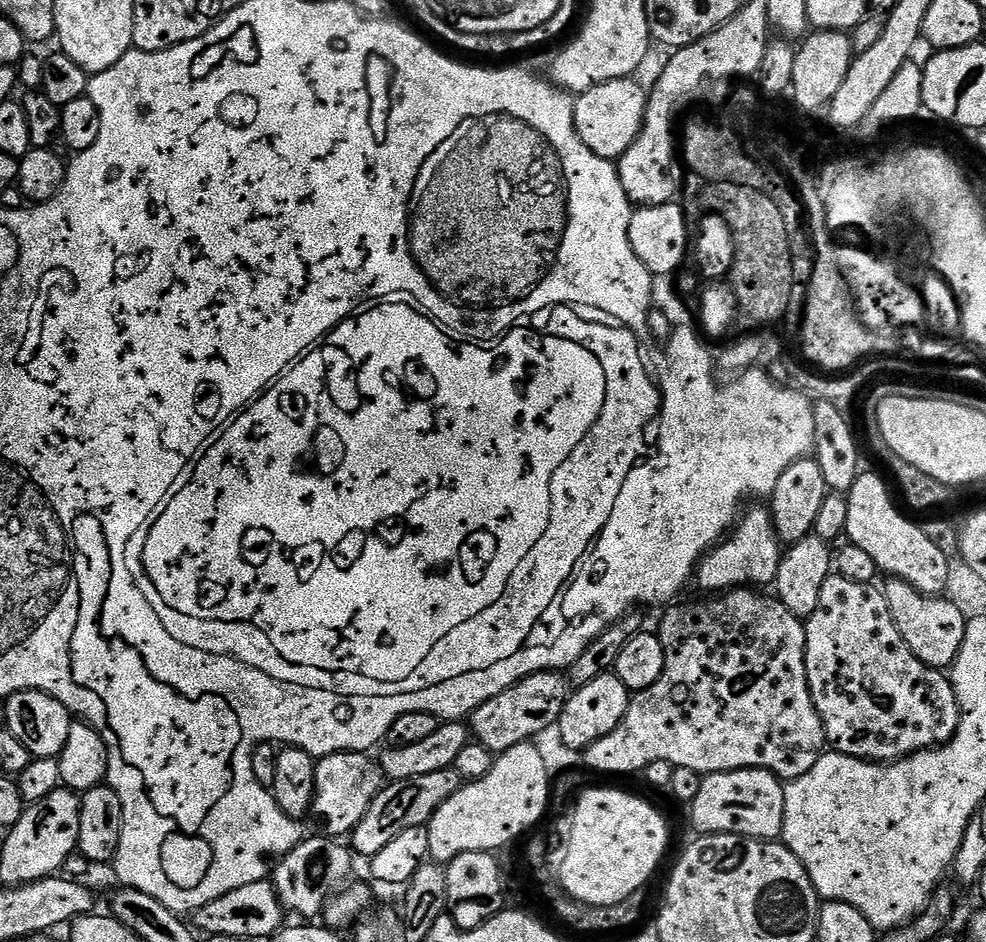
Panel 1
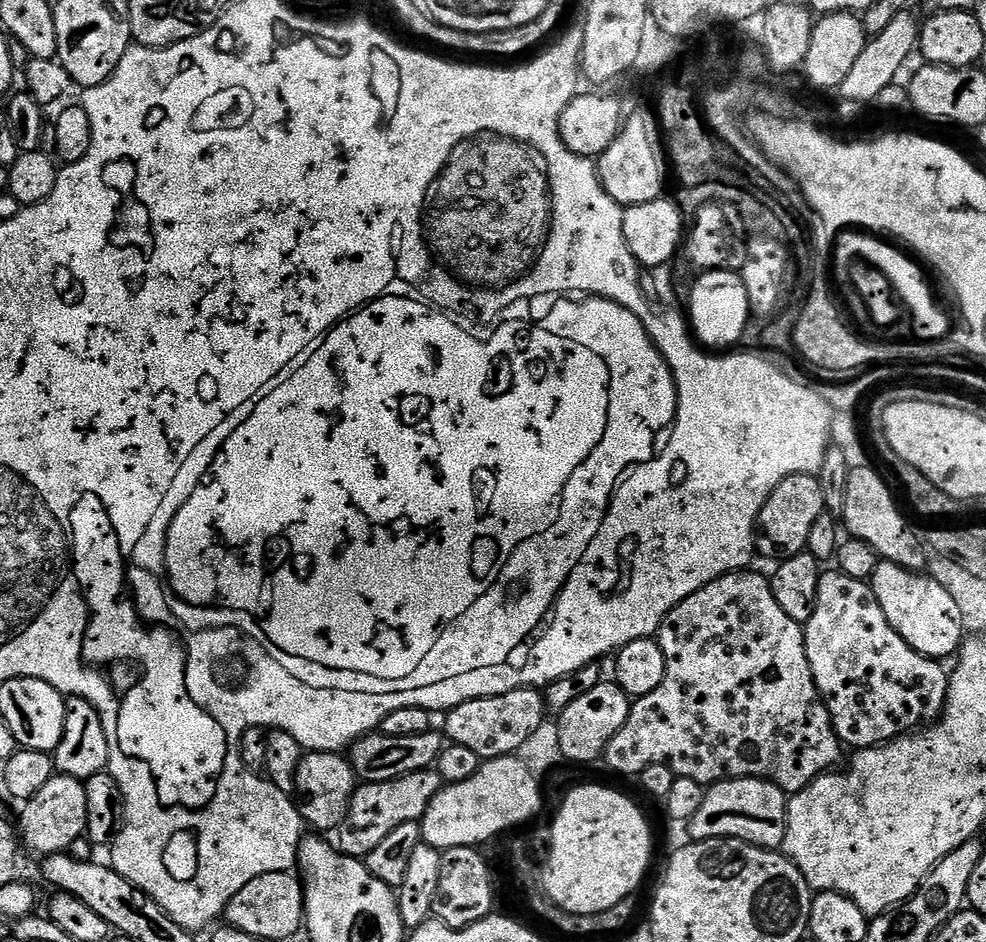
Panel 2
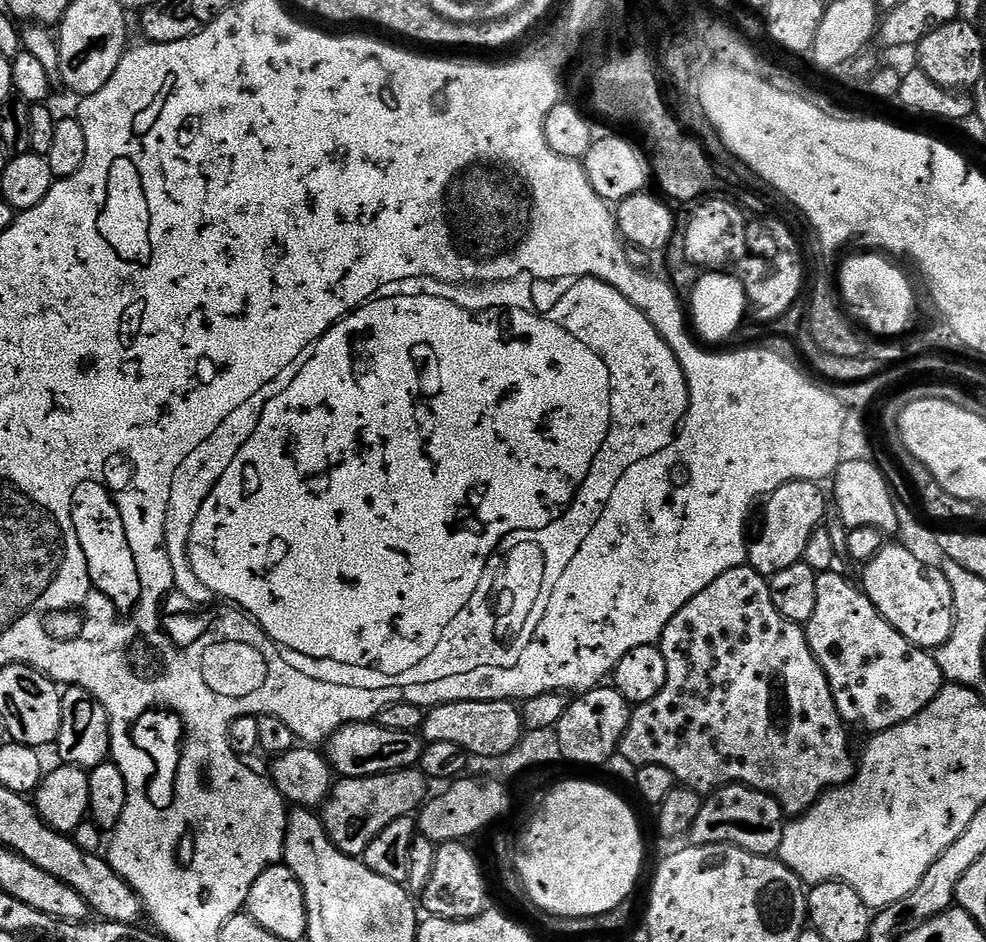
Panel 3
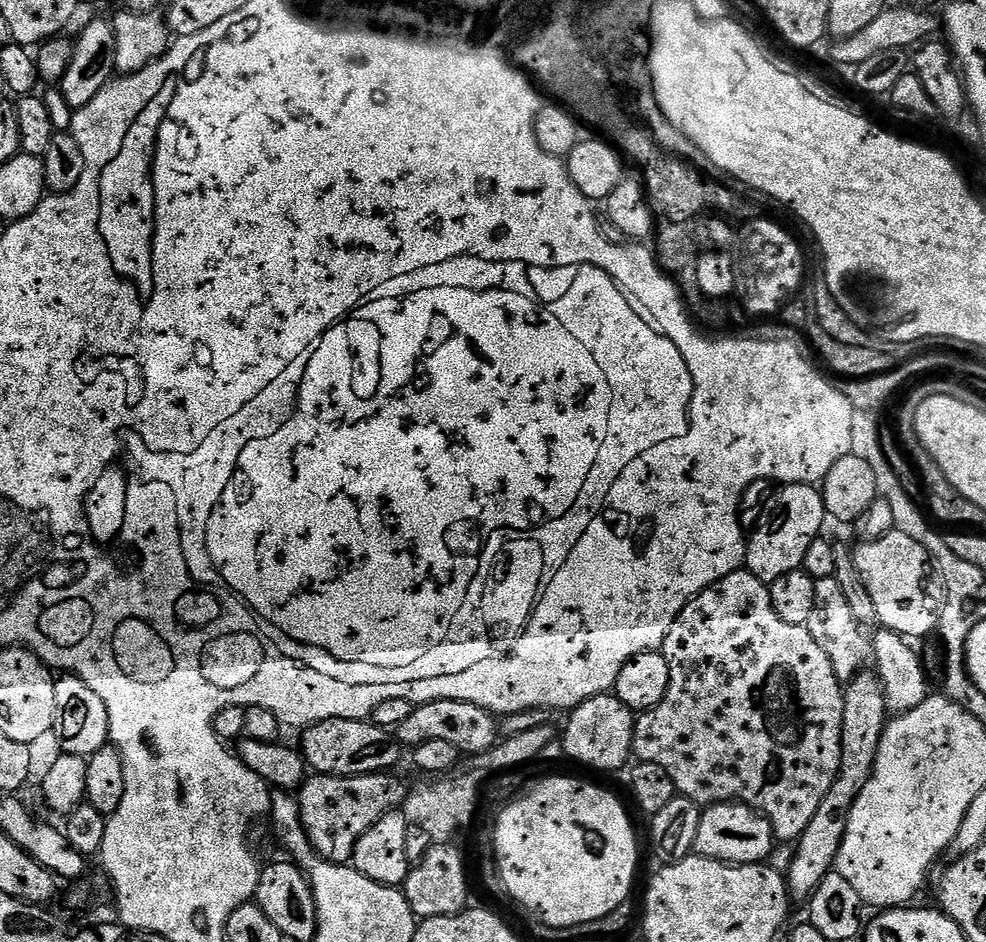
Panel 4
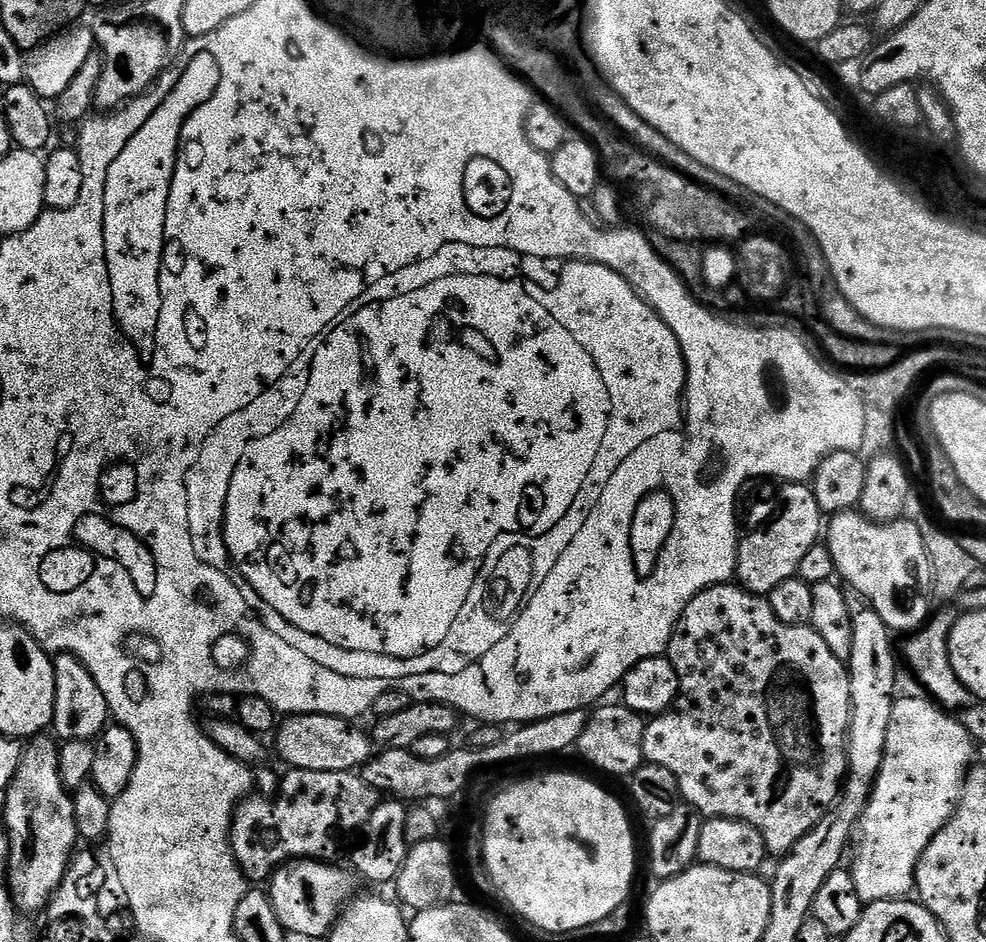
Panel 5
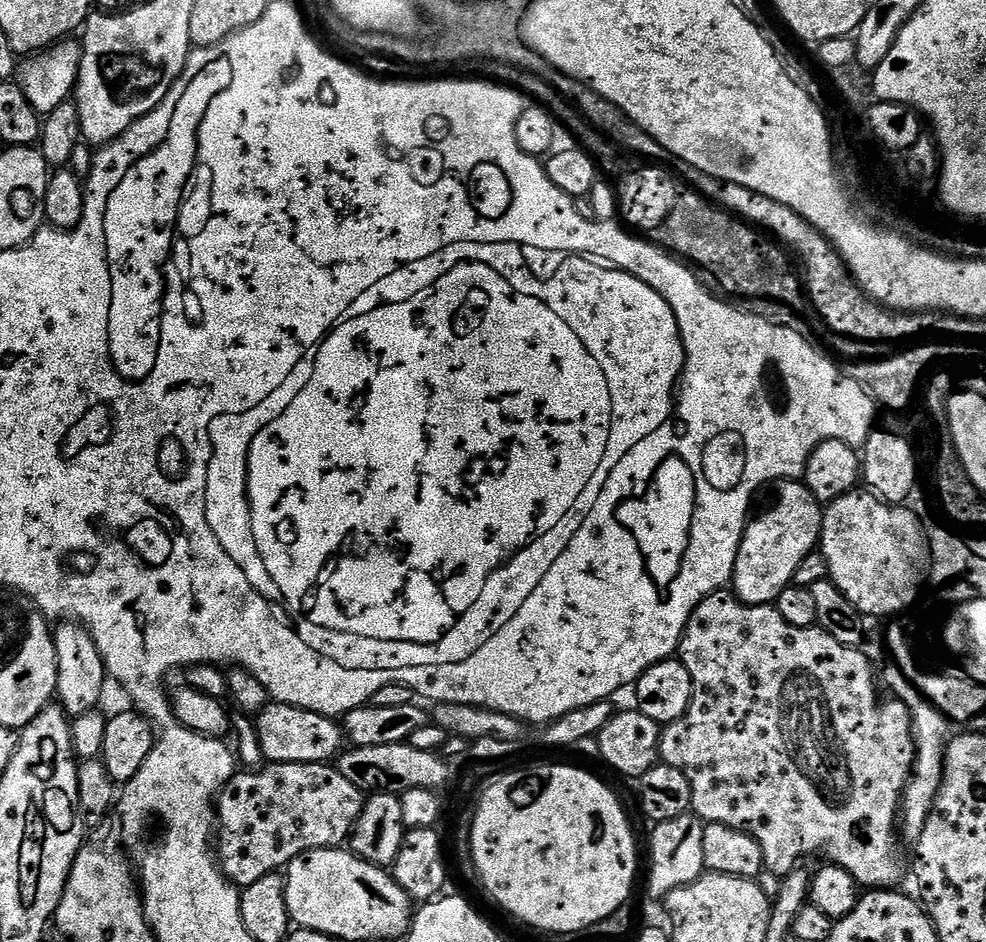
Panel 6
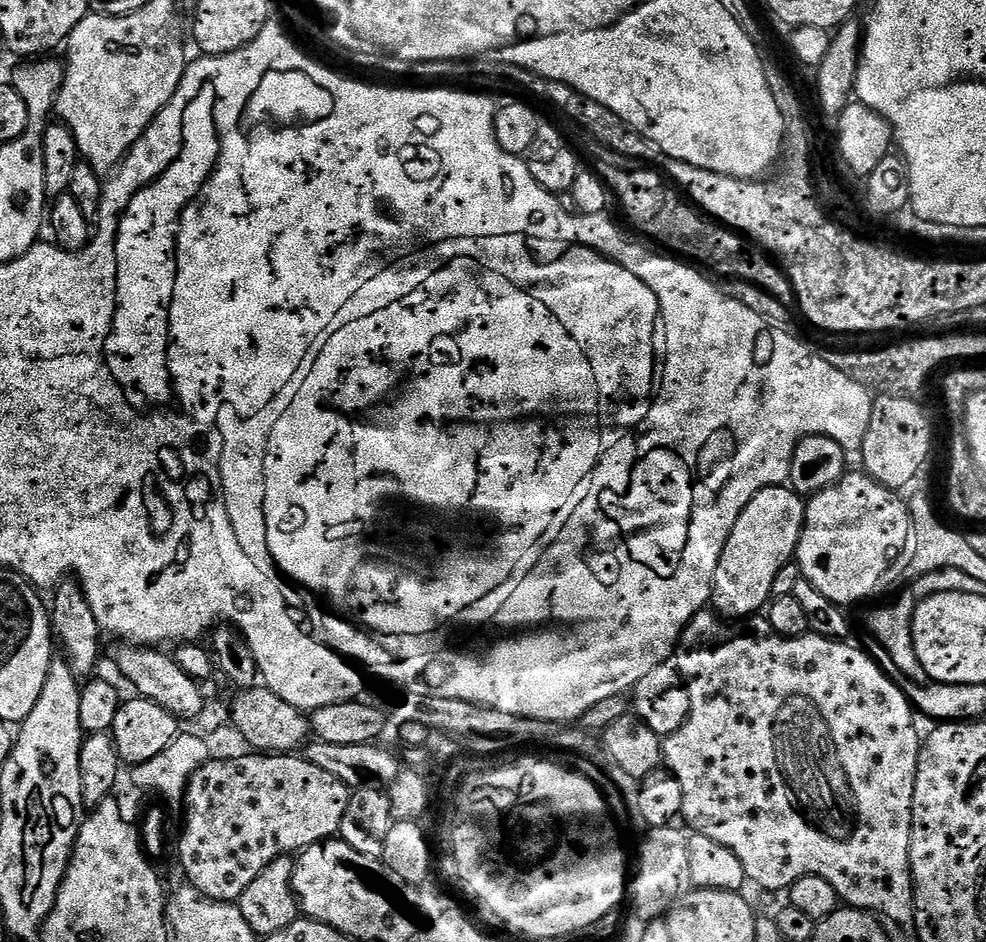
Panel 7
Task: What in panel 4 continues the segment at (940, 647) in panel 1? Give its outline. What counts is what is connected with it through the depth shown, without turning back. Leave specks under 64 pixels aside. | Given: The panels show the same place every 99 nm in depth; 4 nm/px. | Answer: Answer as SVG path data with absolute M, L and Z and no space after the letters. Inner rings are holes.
M894 530L882 538L865 540L855 546L852 561L858 566L858 574L862 574L862 582L866 582L874 610L878 610L879 623L884 624L887 631L913 641L931 632L933 635L938 628L938 612L935 607L932 609L932 596L924 577L924 567L929 567L930 557L923 543Z

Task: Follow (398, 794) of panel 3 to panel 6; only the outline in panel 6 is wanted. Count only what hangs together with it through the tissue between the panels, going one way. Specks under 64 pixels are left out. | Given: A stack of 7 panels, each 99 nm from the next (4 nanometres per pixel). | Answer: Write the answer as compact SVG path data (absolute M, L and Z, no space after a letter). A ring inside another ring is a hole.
M265 763L264 767L257 772L237 771L229 782L219 792L218 799L214 805L215 815L218 817L218 835L214 840L214 852L218 857L218 863L224 877L232 881L237 888L243 890L249 888L254 882L258 882L258 878L266 878L271 872L283 869L294 859L304 852L309 852L315 848L334 848L343 845L345 841L352 835L352 828L356 824L356 820L362 814L364 809L365 793L358 790L358 786L354 786L347 778L342 778L339 767L333 766L331 763L326 764L274 764Z

